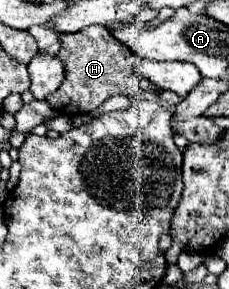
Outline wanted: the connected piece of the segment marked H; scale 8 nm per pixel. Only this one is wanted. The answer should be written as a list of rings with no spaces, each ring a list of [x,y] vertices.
[[[92,25],[78,33],[60,35],[60,45],[58,57],[64,63],[64,81],[46,101],[64,115],[90,113],[114,95],[134,95],[138,89],[148,87],[148,81],[136,71],[140,61],[136,53],[132,53],[128,45],[116,41],[106,27]]]

